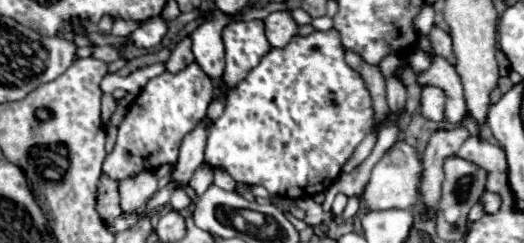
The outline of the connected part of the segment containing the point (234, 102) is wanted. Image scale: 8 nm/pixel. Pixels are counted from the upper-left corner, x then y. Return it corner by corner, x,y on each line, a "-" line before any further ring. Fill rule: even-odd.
330,28
330,30
314,30
308,36
294,36
292,42
286,48
274,48
270,50
260,64
226,96
226,106
224,106
224,114
212,124
210,134
208,134
208,144
206,144
206,164
212,168
222,168
226,170
236,182
248,182
248,184
262,184
270,194
274,196
286,196
286,198
302,198
302,196
310,196
310,194
318,194
324,188
328,188
336,176
340,174
342,166
348,162
348,158
352,156
352,152
356,150
356,146
366,138
366,134
372,130
374,126
374,110
372,110
372,100
370,94
360,78
358,72
354,72
346,62
344,62
344,48
340,44
340,34

